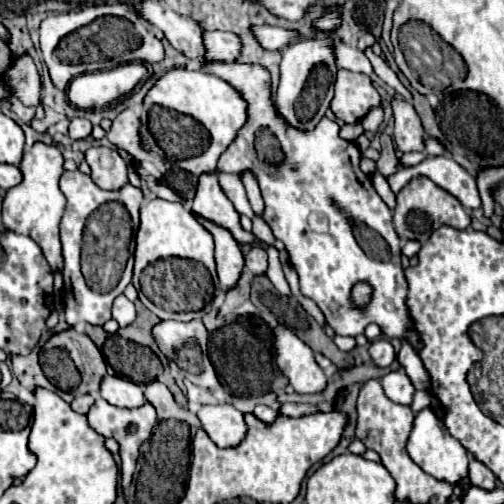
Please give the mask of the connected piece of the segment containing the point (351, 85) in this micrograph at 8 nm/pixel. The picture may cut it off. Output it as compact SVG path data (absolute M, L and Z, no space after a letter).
M338 70L336 94L330 104L334 116L350 124L364 118L366 112L374 106L380 106L380 96L374 90L370 78L350 70Z

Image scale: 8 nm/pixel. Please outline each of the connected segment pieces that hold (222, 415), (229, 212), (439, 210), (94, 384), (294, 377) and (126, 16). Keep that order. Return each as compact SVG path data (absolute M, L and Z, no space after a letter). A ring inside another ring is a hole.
M232 404L202 406L198 418L218 448L236 448L248 434L244 414Z
M216 174L200 176L194 204L192 204L192 212L196 216L202 216L202 218L230 230L230 234L234 236L234 240L240 246L246 246L246 244L260 246L260 240L252 232L244 232L244 228L240 226L238 212L234 210L230 200L224 196Z
M416 176L396 194L394 226L396 226L396 232L400 238L418 240L424 244L428 240L428 236L440 226L452 226L456 230L468 228L470 226L470 214L450 192L444 192L440 186L436 186L426 176Z
M66 330L62 334L52 336L44 348L46 350L50 350L50 348L68 350L78 372L82 374L82 382L74 390L76 394L88 394L88 392L100 390L100 382L106 372L106 364L104 364L100 350L96 348L96 344L92 340L88 340L86 336L80 336L76 330Z
M274 328L276 364L280 372L290 380L298 394L318 394L326 388L326 376L314 362L314 352L290 330Z
M102 4L88 6L80 12L52 14L40 24L40 46L52 84L58 90L66 90L68 82L82 72L96 72L102 68L108 70L134 60L154 64L164 58L164 48L162 42L154 36L154 26L144 20L140 12L136 14L124 4ZM62 60L68 64L64 64Z

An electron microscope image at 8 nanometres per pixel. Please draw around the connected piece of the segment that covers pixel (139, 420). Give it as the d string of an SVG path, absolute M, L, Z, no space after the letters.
M96 398L94 406L88 412L88 424L104 438L114 438L120 446L118 454L120 454L120 476L122 476L122 488L128 488L132 482L132 474L136 470L136 458L140 456L140 446L150 438L152 428L157 424L157 413L152 404L144 404L140 408L134 410L126 410L126 408L116 408L112 404L108 404L104 398Z

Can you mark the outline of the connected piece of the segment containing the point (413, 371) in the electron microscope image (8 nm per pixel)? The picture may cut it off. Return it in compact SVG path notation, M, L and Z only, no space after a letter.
M402 338L402 340L404 342L402 342L400 354L398 354L398 360L400 360L404 372L408 374L408 378L412 380L416 390L428 390L428 372L424 372L424 366L422 366L418 352L412 348L408 338Z

